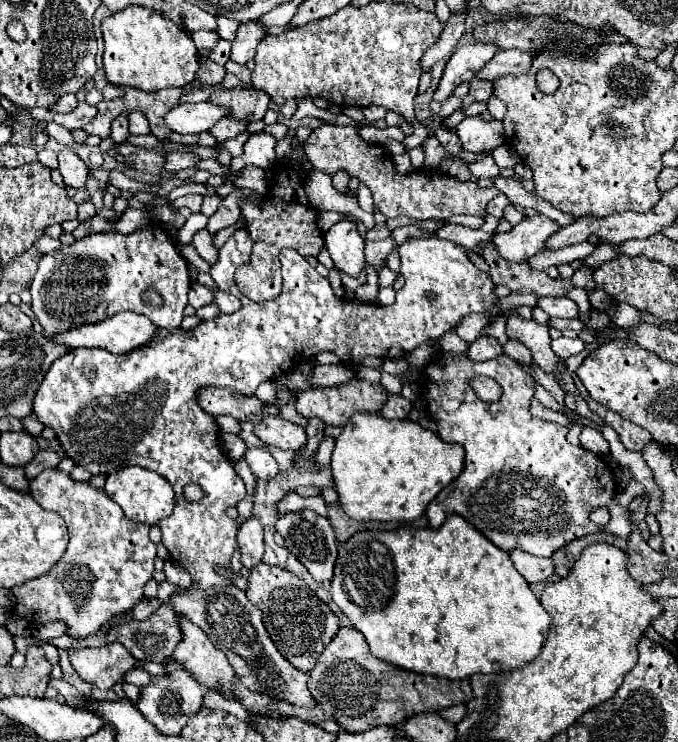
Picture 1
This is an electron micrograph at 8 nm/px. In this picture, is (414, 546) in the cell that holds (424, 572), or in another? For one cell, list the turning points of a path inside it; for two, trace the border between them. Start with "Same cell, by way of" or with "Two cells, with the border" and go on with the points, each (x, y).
Same cell, by way of (422, 556)

